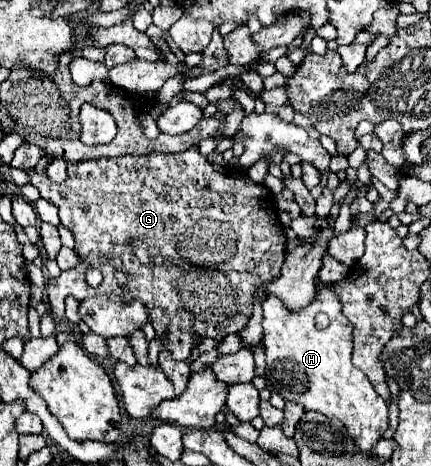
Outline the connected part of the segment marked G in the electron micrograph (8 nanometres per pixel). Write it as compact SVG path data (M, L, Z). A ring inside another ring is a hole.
M191 147L183 153L149 153L149 155L121 155L121 157L113 157L113 159L89 159L89 161L77 161L67 165L67 179L63 183L53 183L47 179L45 173L35 173L33 169L29 171L31 177L31 185L35 185L41 193L43 199L47 199L49 203L53 203L59 209L59 219L61 225L65 225L73 237L75 237L75 253L81 259L79 265L91 265L91 267L99 269L102 273L102 282L96 287L97 295L109 295L115 293L121 299L139 299L143 301L143 305L147 305L147 313L149 313L149 323L155 327L155 335L161 337L165 335L165 351L171 353L171 357L175 361L185 361L191 357L191 349L193 349L193 341L203 341L203 339L215 339L221 341L225 339L229 333L237 333L241 331L251 317L253 311L253 295L255 291L273 281L275 277L279 277L283 259L285 259L285 245L287 245L287 237L285 237L285 229L281 227L279 219L277 219L277 209L275 209L275 199L273 193L265 187L265 185L257 185L257 183L249 183L243 171L233 171L233 169L225 169L225 171L215 171L211 167L211 163L199 153L197 147ZM115 271L123 271L129 273L129 281L127 285L119 285L115 281Z

